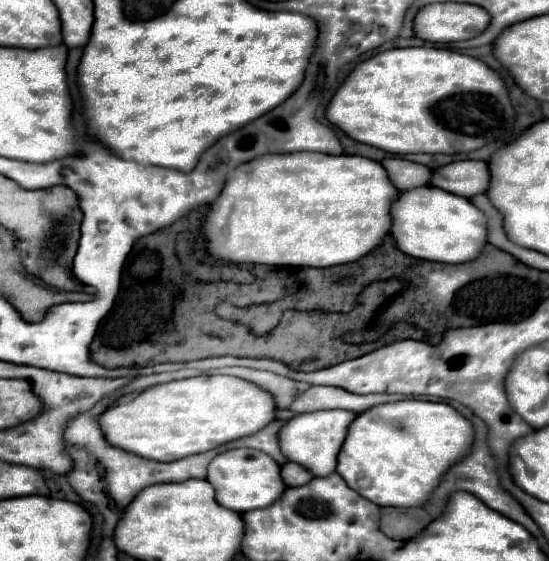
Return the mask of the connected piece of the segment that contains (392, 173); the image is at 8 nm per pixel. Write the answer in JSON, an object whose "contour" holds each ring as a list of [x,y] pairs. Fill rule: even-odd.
{"contour":[[[385,158],[381,160],[381,166],[385,168],[391,184],[397,190],[411,190],[411,186],[427,186],[427,174],[431,174],[429,168],[401,158]]]}

